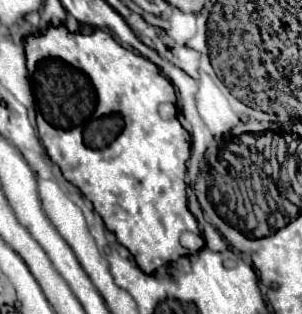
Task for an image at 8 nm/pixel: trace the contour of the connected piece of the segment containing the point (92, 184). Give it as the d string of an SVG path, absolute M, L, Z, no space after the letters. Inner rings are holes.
M63 25L49 27L45 35L29 35L25 43L27 51L27 69L37 71L37 63L41 59L65 59L69 67L77 67L77 71L85 71L89 75L89 83L93 83L93 91L97 91L97 111L93 115L119 115L123 119L123 129L117 139L105 149L89 149L81 143L81 131L73 131L73 139L61 131L61 127L53 127L41 111L37 111L37 131L43 141L53 163L61 167L61 173L67 181L81 189L81 193L93 203L95 211L105 221L105 227L117 237L117 241L131 251L141 271L153 275L161 265L167 265L181 255L189 255L185 247L181 247L179 237L183 231L197 233L197 221L187 209L187 183L185 183L185 161L189 159L191 137L181 127L175 111L175 91L169 79L165 79L159 69L145 57L133 53L131 49L123 49L107 31L95 29L89 35L69 33ZM65 139L69 139L69 147L73 151L65 151Z

